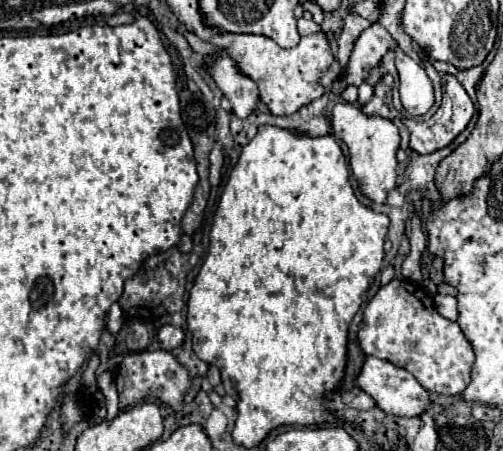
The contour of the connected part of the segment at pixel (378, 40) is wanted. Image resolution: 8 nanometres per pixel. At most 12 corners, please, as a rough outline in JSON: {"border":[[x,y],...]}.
{"border":[[379,23],[355,41],[341,79],[361,85],[395,41]]}

